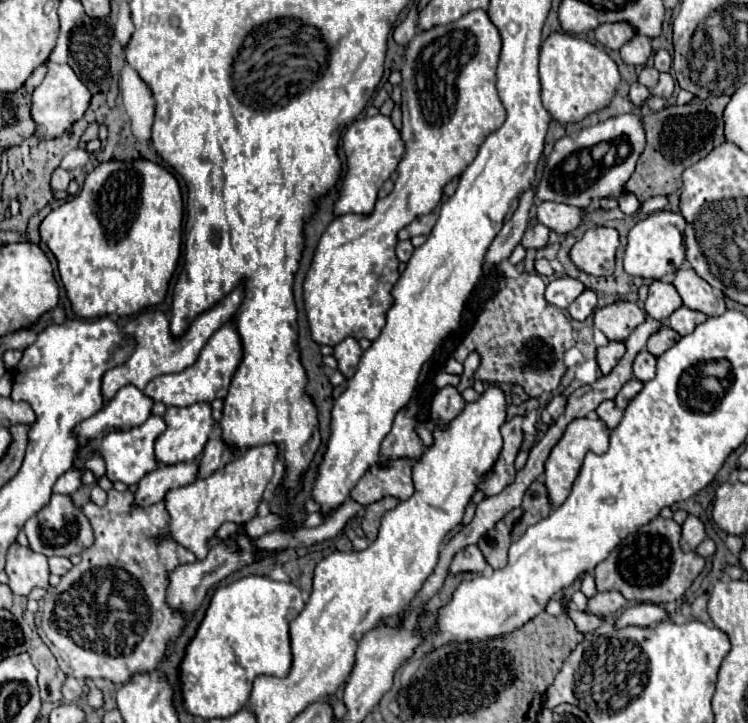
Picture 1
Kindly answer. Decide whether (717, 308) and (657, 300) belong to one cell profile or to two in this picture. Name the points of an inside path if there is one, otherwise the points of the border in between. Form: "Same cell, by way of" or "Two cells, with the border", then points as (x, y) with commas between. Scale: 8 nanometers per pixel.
Two cells, with the border (671, 280), (673, 286), (675, 286), (677, 292), (679, 292), (681, 298), (683, 299), (683, 305)

